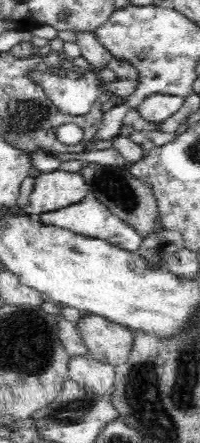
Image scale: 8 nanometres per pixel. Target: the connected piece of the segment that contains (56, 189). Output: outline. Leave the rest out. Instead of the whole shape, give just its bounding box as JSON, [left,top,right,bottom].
[23,169,89,215]

